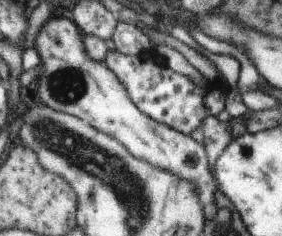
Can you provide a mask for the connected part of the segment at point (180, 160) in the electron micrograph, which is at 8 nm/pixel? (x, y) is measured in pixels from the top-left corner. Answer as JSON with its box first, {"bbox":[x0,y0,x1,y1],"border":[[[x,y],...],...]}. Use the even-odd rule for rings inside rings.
{"bbox":[35,16,218,220],"border":[[[55,16],[40,27],[37,34],[37,40],[35,40],[35,49],[42,60],[44,71],[38,81],[38,91],[36,100],[43,102],[45,105],[50,106],[58,111],[63,111],[73,116],[78,116],[84,119],[91,126],[95,126],[97,130],[105,132],[105,134],[111,134],[113,138],[117,138],[135,158],[141,158],[141,160],[147,160],[149,164],[153,166],[159,166],[163,170],[169,170],[171,174],[179,176],[181,180],[189,180],[197,186],[197,194],[201,198],[201,204],[205,208],[205,216],[207,220],[213,220],[217,216],[217,202],[215,202],[215,194],[217,194],[218,181],[216,176],[213,176],[211,172],[211,164],[209,164],[209,158],[207,158],[207,150],[203,144],[199,144],[195,138],[175,130],[167,124],[161,124],[157,120],[153,120],[149,114],[141,112],[135,102],[133,102],[127,88],[124,84],[121,84],[120,78],[106,62],[97,62],[89,56],[87,52],[87,46],[85,46],[84,38],[81,36],[80,26],[77,26],[75,21],[72,21],[63,17]]]}

